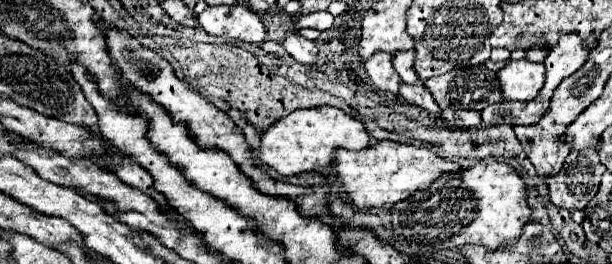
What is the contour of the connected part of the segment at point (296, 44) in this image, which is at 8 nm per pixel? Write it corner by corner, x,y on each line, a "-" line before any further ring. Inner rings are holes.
290,34
286,40
284,40
284,48
286,52
300,64
316,64
316,54
318,54
318,48
312,40
306,40
302,36
296,36
296,34

